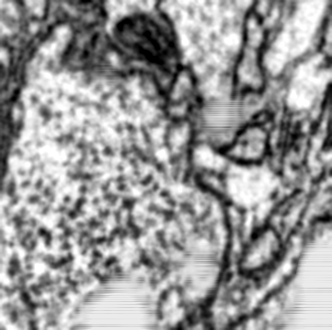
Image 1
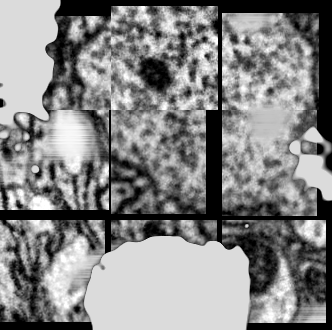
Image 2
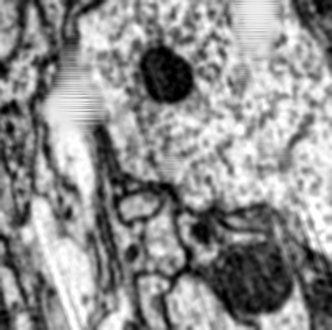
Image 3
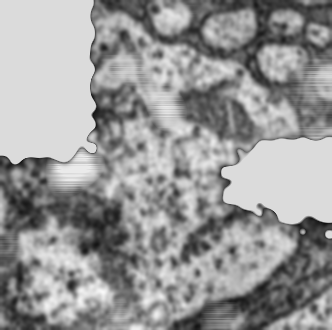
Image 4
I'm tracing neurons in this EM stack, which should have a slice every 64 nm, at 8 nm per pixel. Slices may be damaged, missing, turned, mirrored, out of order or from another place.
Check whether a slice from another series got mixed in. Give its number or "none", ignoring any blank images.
4

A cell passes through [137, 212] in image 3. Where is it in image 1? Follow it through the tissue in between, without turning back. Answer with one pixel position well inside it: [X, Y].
[251, 145]

